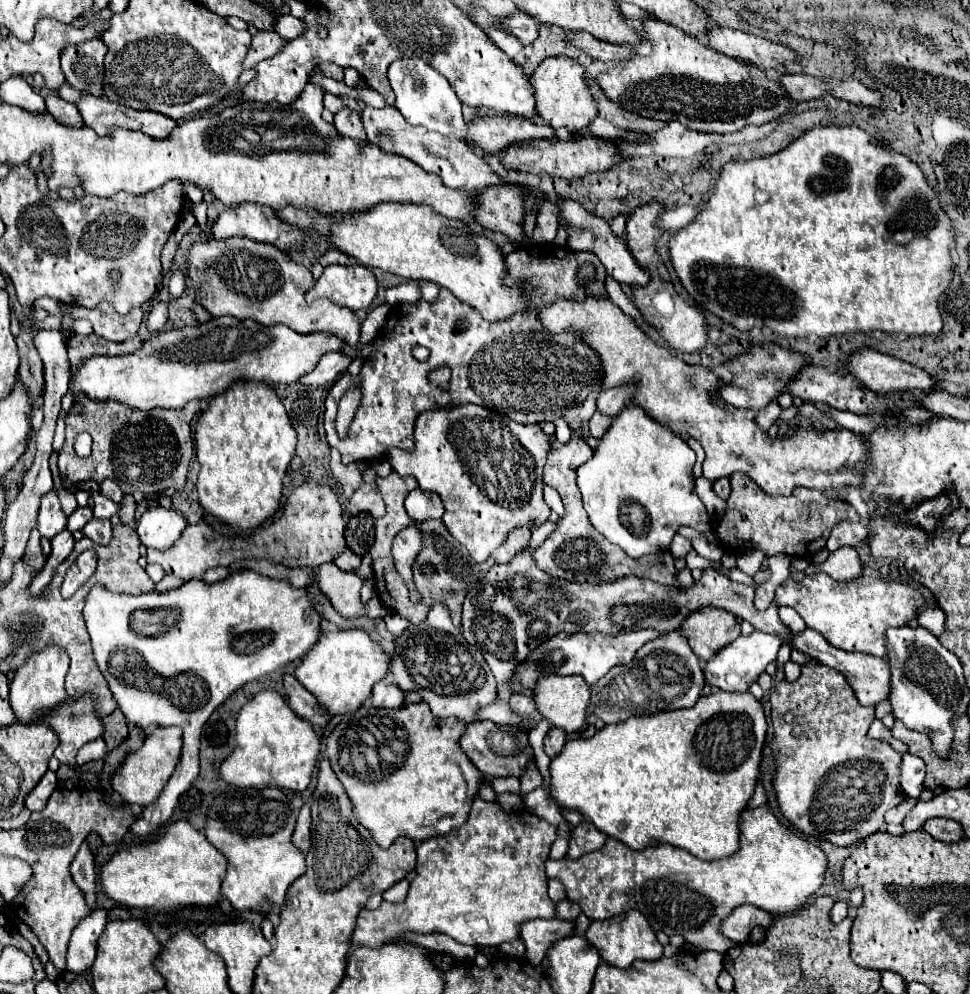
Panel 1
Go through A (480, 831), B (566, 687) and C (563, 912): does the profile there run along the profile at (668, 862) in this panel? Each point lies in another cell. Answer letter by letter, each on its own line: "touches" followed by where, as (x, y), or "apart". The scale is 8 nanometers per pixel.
A: touches (544, 868)
B: apart
C: touches (576, 902)

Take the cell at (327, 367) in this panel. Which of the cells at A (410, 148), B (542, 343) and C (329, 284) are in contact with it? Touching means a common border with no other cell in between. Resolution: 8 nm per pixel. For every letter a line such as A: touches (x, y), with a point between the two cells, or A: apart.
A: apart
B: touches (339, 377)
C: apart

